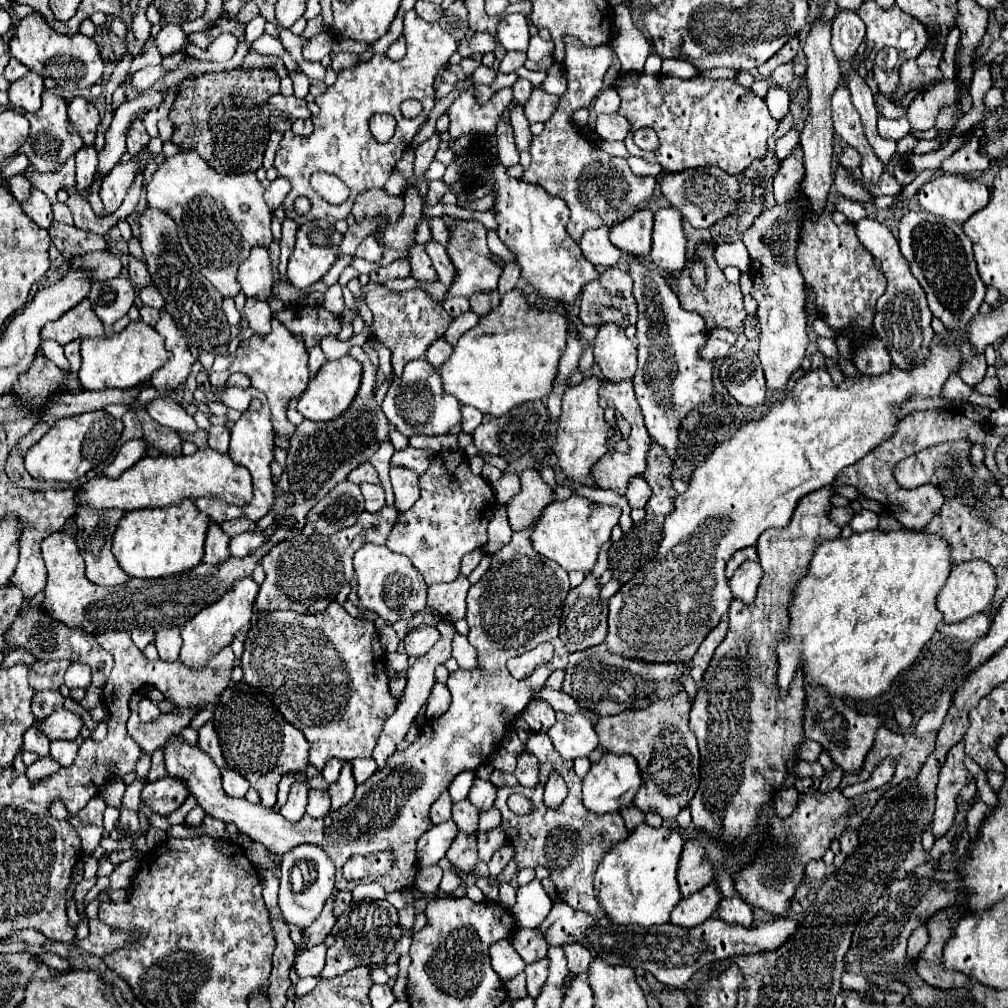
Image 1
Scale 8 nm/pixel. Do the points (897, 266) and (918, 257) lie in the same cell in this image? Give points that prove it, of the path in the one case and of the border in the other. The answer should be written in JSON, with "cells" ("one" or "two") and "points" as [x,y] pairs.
{"cells":"two","points":[[897,238],[900,252],[909,262],[912,274],[926,293],[933,316]]}

